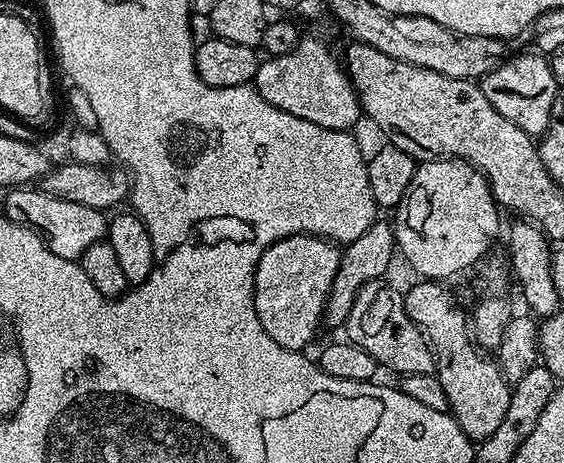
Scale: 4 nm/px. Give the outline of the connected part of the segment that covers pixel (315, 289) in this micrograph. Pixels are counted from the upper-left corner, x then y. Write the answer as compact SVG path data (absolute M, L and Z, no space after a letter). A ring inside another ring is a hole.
M309 233L284 237L263 251L253 276L253 312L261 329L267 331L279 347L308 350L317 328L322 328L325 304L340 262L341 249L334 242Z

